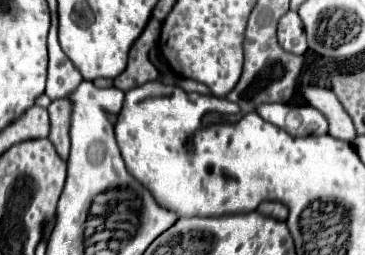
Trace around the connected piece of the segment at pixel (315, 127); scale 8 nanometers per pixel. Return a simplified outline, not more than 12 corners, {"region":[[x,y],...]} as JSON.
{"region":[[262,103],[258,115],[290,135],[328,133],[310,105]]}

